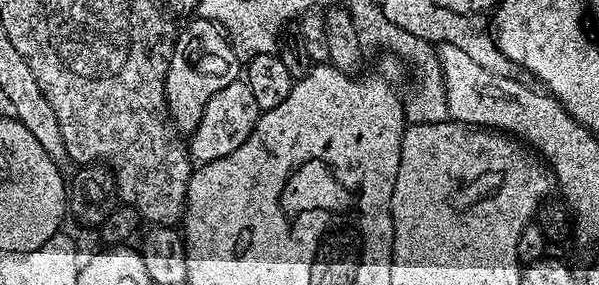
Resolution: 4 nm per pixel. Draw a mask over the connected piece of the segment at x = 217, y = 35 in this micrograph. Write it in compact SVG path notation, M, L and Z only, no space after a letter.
M193 19L185 29L183 26L176 35L170 71L166 71L166 107L173 126L181 134L192 134L202 119L202 111L206 111L206 103L222 87L230 87L241 73L241 54L218 23Z

